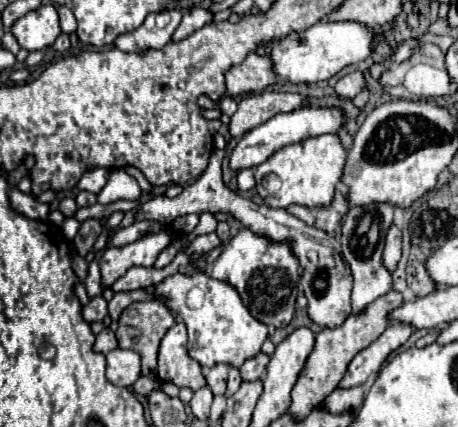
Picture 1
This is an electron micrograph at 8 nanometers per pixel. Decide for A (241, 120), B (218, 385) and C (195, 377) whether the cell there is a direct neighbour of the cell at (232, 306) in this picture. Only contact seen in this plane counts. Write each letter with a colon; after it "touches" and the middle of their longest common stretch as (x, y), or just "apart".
A: apart
B: touches (221, 363)
C: touches (186, 342)

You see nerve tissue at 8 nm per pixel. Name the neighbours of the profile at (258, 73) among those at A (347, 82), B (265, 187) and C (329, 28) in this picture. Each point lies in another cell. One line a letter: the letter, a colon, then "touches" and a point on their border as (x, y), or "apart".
A: apart
B: apart
C: touches (273, 68)

